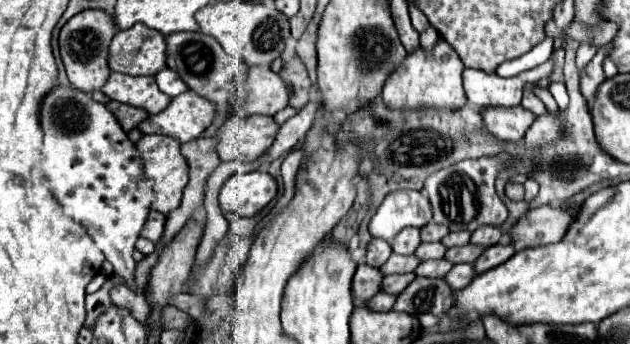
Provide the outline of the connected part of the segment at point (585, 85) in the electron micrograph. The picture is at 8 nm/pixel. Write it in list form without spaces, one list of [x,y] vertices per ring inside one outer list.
[[[602,45],[598,49],[598,53],[594,55],[594,59],[588,63],[588,67],[584,69],[582,77],[580,77],[580,91],[584,95],[584,99],[588,101],[588,105],[594,105],[594,99],[596,99],[596,93],[598,93],[598,87],[602,81],[606,81],[604,77],[604,71],[602,71],[602,61],[604,57],[608,55],[608,51],[612,49],[612,45]]]

